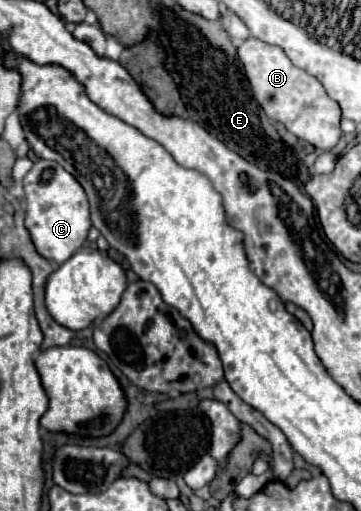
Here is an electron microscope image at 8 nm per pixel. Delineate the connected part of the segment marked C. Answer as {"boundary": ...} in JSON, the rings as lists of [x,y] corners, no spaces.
{"boundary":[[[34,161],[32,169],[24,177],[26,193],[26,229],[34,241],[34,247],[42,257],[56,261],[68,261],[88,239],[88,229],[92,227],[88,197],[82,185],[56,161]]]}

